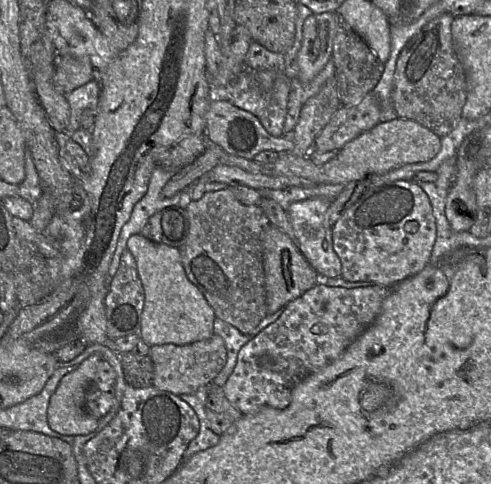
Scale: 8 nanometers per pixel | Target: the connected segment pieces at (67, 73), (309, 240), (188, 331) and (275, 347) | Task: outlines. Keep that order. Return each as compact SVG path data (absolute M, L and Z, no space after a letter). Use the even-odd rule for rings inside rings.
M55 55L52 82L66 94L95 78L92 67L70 55Z
M317 197L293 202L287 209L294 231L294 241L321 278L336 278L341 276L341 260L334 251L332 226L326 219L326 212L330 205L330 200Z
M140 233L129 237L127 249L136 261L144 289L140 338L150 347L163 344L186 345L210 338L214 334L215 312L199 289L187 278L179 249L152 242Z
M321 282L290 301L280 317L239 351L236 365L223 386L226 398L243 415L262 407L285 409L294 388L309 375L337 360L379 315L392 287L333 287Z

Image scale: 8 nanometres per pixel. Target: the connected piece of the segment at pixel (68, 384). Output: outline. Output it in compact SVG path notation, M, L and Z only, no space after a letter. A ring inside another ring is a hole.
M93 354L85 359L74 372L66 374L50 398L48 406L48 423L52 430L62 435L86 435L93 432L99 419L90 415L85 409L86 393L95 378L97 364L103 360L100 355Z

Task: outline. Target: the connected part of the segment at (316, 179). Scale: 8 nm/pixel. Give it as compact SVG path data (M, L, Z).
M396 118L380 122L369 131L346 143L334 158L318 165L309 156L297 156L293 153L280 153L272 163L257 163L254 159L246 159L228 154L224 151L220 164L236 166L252 174L269 176L298 176L315 184L348 184L372 174L382 174L398 169L407 164L427 162L434 158L441 148L440 137L415 121Z

